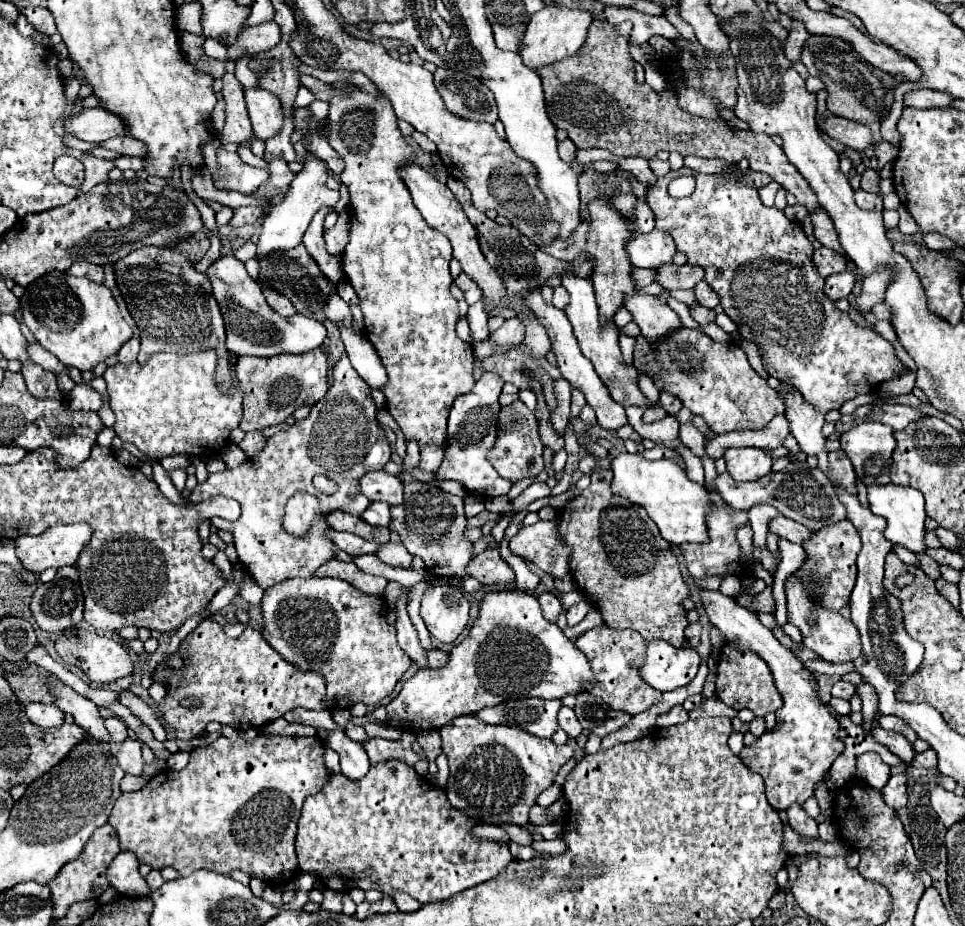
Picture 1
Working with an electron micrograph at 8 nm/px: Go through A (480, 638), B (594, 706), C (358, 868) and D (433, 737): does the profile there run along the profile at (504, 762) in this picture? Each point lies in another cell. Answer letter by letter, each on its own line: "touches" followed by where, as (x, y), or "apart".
A: touches (453, 719)
B: apart
C: touches (458, 809)
D: touches (440, 740)

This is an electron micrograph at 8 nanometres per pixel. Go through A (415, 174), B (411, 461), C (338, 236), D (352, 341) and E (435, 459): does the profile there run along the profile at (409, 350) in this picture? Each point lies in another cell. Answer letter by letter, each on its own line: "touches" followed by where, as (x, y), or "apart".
A: touches (420, 211)
B: touches (415, 440)
C: touches (348, 235)
D: touches (379, 358)
E: touches (432, 444)

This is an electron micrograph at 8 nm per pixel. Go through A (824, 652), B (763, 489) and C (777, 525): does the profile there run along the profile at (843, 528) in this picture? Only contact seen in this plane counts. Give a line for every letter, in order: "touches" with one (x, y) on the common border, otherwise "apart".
A: touches (811, 595)
B: touches (830, 524)
C: touches (809, 539)

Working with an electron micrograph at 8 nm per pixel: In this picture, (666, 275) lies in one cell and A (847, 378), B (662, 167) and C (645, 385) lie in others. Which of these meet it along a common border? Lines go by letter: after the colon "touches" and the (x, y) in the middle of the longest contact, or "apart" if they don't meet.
A: touches (700, 267)
B: apart
C: apart

